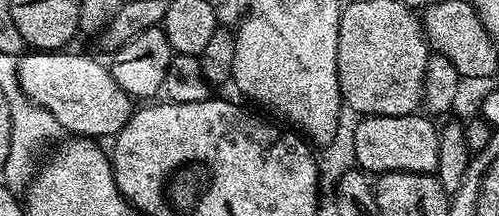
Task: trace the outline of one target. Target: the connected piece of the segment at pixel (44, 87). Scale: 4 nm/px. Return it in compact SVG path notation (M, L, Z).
M28 50L18 56L19 84L37 105L49 109L64 132L75 137L114 137L131 120L133 100L113 81L106 62L98 63L87 55L70 55L70 50Z

